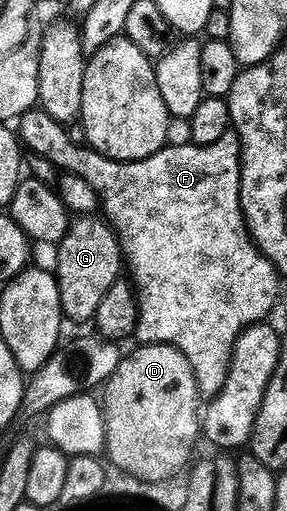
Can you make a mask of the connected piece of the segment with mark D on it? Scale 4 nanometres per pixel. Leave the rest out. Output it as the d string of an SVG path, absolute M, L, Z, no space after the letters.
M149 343L137 348L133 355L128 353L123 356L117 371L102 391L106 455L112 458L109 459L111 466L142 482L166 483L176 479L189 466L192 446L202 435L200 387L196 384L198 371L180 350L166 343Z

